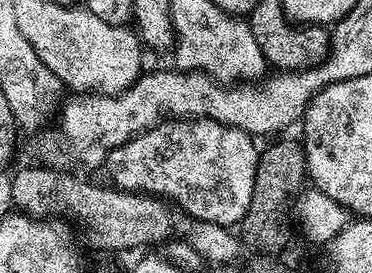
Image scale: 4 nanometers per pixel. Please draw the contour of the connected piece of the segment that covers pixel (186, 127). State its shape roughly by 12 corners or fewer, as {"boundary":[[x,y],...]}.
{"boundary":[[163,119],[104,165],[129,192],[234,227],[252,203],[251,134]]}

